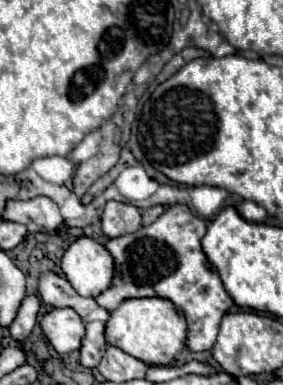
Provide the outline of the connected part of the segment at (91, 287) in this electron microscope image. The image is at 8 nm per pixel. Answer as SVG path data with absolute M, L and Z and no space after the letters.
M79 236L67 246L61 258L61 270L77 294L95 298L113 278L113 258L93 238Z

